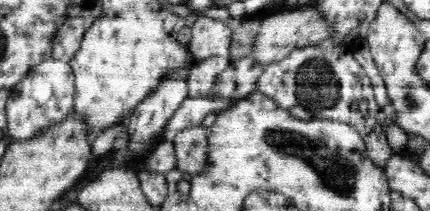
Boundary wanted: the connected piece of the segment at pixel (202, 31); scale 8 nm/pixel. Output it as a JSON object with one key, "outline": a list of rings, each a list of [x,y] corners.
{"outline":[[[198,16],[191,27],[192,39],[190,39],[190,44],[187,46],[187,51],[196,62],[215,56],[229,56],[232,33],[230,27],[222,20]]]}

